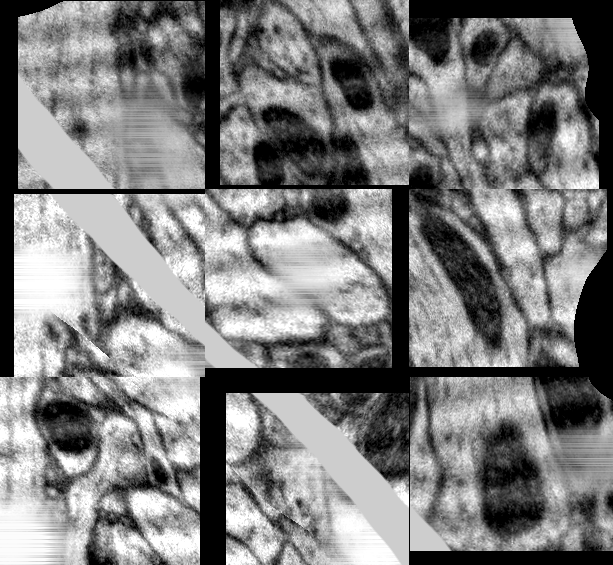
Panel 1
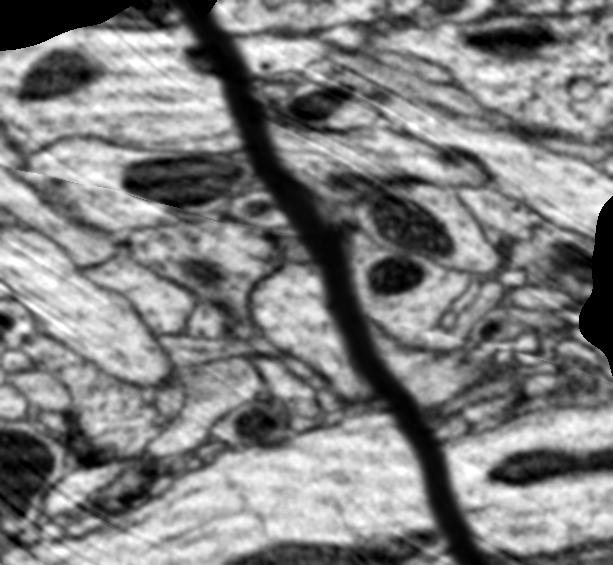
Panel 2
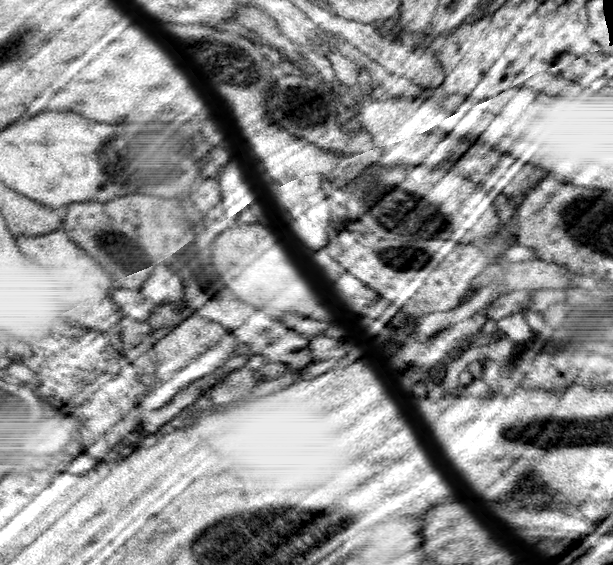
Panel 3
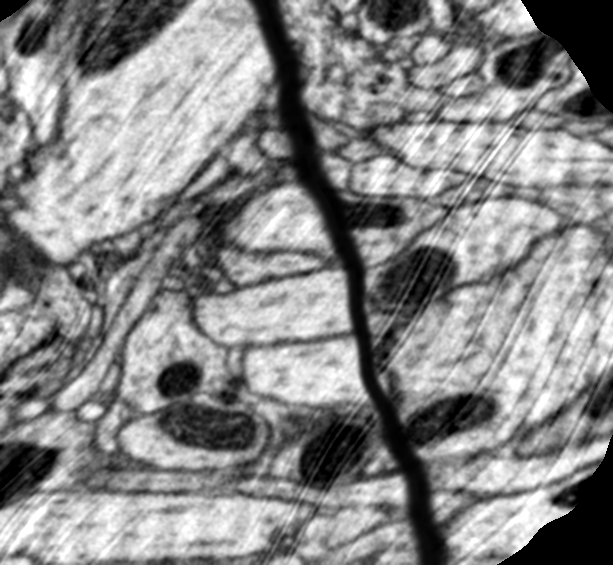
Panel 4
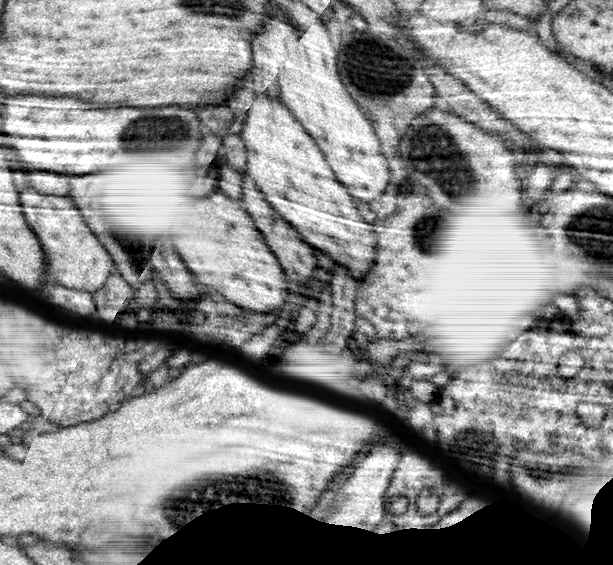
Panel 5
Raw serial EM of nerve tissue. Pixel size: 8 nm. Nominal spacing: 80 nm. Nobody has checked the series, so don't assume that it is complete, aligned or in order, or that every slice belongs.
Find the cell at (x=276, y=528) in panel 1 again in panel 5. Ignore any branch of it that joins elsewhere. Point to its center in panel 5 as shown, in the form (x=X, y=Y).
(x=74, y=257)

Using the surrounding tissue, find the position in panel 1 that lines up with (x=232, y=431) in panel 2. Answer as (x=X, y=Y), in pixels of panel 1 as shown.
(x=69, y=451)

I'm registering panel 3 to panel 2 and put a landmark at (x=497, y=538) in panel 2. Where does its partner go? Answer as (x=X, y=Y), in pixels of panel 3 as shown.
(x=525, y=503)

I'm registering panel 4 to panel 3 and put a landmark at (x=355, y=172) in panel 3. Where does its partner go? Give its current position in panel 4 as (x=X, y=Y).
(x=260, y=433)

